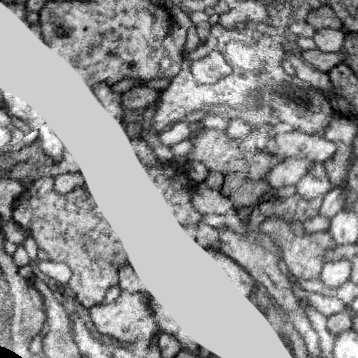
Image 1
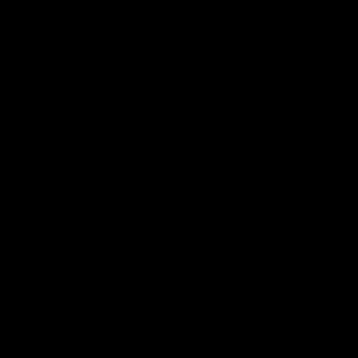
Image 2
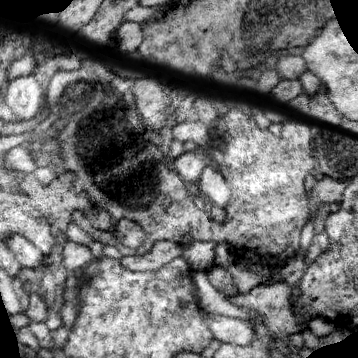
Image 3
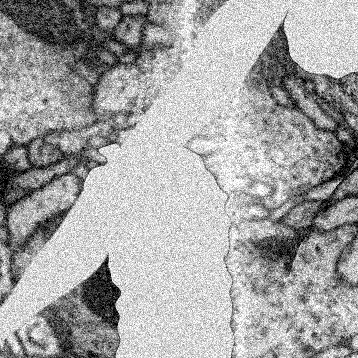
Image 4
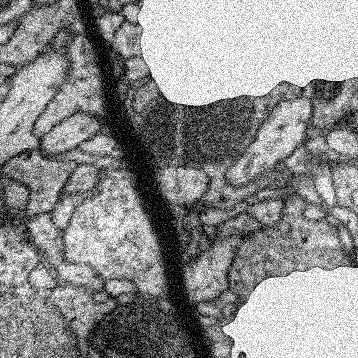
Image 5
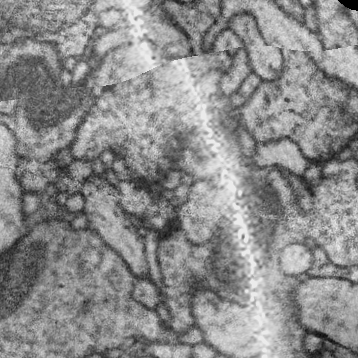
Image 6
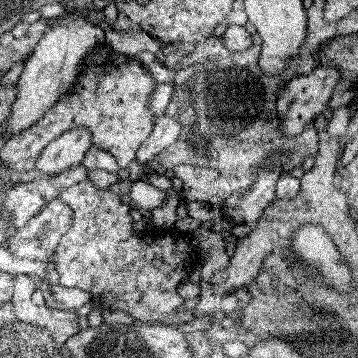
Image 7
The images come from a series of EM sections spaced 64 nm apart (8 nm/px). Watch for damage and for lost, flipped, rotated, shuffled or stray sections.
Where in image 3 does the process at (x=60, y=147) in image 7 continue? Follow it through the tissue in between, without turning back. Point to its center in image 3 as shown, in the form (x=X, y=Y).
(x=233, y=330)

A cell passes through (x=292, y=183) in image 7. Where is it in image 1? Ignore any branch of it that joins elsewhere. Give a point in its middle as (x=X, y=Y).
(x=314, y=181)

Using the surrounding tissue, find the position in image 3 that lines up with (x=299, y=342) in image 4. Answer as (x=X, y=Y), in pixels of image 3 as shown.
(x=85, y=345)

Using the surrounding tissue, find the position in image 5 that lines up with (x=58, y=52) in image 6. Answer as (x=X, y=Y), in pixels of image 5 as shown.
(x=88, y=313)

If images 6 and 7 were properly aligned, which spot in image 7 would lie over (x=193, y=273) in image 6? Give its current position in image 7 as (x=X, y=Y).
(x=255, y=148)

